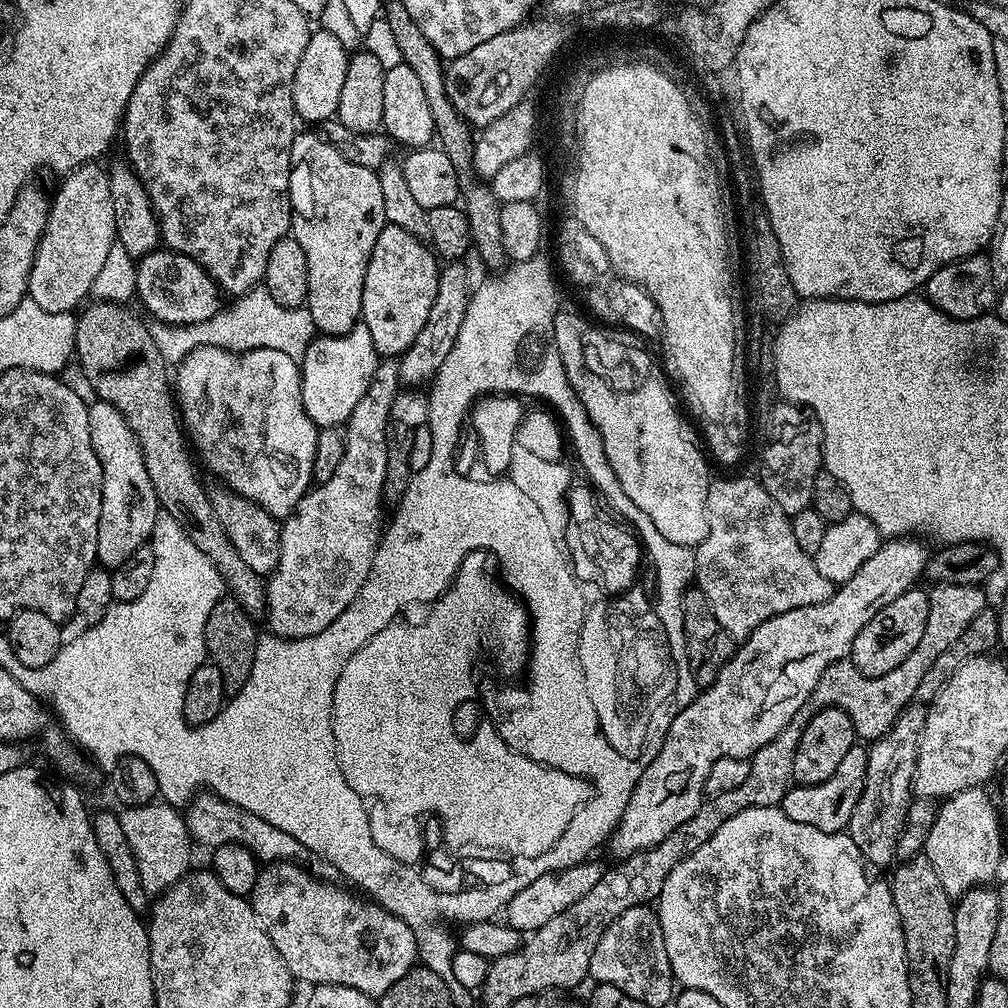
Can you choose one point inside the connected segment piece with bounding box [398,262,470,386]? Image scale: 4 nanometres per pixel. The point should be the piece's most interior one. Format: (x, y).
(421, 361)

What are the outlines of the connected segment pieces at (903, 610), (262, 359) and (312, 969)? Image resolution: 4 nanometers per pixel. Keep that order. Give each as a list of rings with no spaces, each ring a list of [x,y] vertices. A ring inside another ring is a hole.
[[[917,586],[906,590],[906,594],[898,594],[890,606],[882,606],[862,630],[858,630],[858,638],[854,638],[850,659],[863,676],[881,676],[890,674],[902,661],[910,655],[910,650],[922,642],[922,634],[926,630],[926,622],[930,614],[928,592],[923,587]]]
[[[202,346],[194,349],[175,369],[174,396],[187,435],[196,436],[194,448],[199,459],[208,463],[214,475],[221,476],[227,487],[250,498],[250,502],[262,506],[262,510],[274,517],[289,516],[296,509],[298,502],[314,484],[312,471],[318,431],[316,423],[302,406],[297,360],[277,350],[231,352],[214,346]]]
[[[272,862],[261,867],[250,903],[270,942],[274,942],[274,950],[278,950],[282,962],[286,962],[290,974],[297,981],[305,980],[308,986],[350,986],[354,990],[362,990],[362,994],[379,998],[417,963],[416,933],[402,922],[402,918],[390,914],[379,904],[364,898],[355,900],[336,886],[313,876],[307,867],[295,862]]]

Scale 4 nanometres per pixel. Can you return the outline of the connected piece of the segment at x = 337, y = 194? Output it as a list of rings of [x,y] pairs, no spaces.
[[[301,131],[292,143],[290,174],[292,226],[290,234],[306,253],[306,307],[317,333],[341,336],[362,317],[362,286],[366,266],[385,226],[382,191],[373,169],[346,162],[338,150],[315,131]]]

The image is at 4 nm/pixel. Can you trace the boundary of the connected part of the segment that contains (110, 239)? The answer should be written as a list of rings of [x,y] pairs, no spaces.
[[[96,162],[78,166],[61,179],[64,181],[56,197],[51,197],[48,221],[34,254],[27,291],[29,299],[42,310],[72,312],[74,305],[91,293],[112,244],[117,243],[110,172],[100,166]]]

